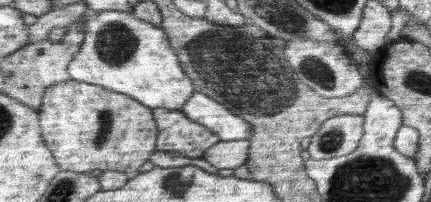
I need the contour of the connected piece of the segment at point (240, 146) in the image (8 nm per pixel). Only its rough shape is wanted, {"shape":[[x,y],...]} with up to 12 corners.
{"shape":[[247,139],[220,141],[203,158],[218,169],[236,169],[248,159]]}

